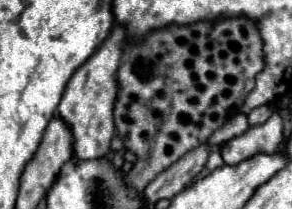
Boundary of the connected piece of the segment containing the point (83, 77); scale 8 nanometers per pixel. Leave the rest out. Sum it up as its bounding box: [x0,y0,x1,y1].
[59,25,125,161]

